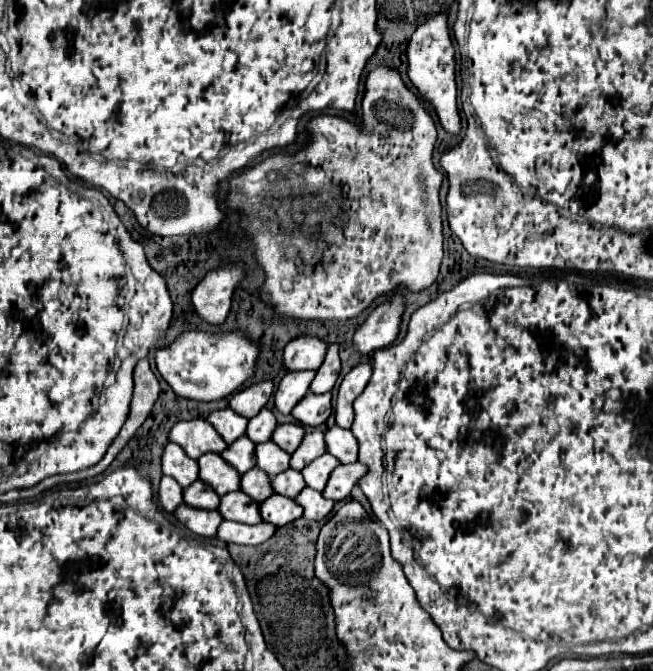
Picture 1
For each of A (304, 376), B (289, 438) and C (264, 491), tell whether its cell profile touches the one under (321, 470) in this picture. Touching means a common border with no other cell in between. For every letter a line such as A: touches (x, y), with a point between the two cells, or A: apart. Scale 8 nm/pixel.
A: apart
B: apart
C: apart

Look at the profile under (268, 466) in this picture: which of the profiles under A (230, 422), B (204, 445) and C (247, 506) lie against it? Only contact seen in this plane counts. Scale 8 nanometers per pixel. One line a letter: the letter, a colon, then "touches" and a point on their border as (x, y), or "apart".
A: apart
B: apart
C: apart

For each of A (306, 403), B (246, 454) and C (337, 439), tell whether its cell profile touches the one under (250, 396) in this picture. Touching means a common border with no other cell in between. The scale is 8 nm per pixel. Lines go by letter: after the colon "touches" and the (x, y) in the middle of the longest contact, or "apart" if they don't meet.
A: apart
B: apart
C: apart

